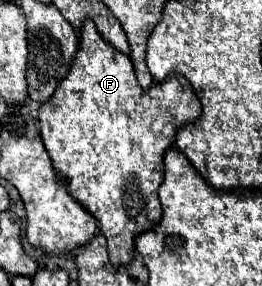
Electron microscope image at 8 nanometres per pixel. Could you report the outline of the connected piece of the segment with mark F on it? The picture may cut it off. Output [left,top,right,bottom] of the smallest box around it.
[38,19,202,267]

